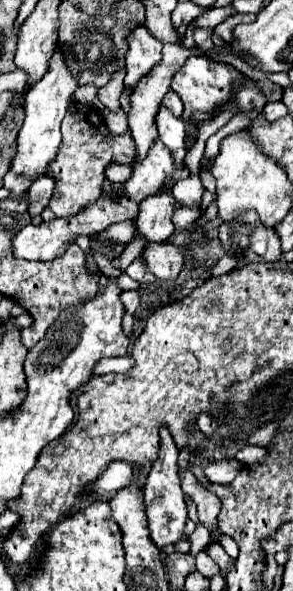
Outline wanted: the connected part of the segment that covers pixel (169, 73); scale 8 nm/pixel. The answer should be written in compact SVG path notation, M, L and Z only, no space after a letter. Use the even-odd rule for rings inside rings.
M164 45L164 51L162 51L162 61L158 63L158 67L154 67L142 81L140 85L134 89L134 93L130 95L130 101L132 101L132 109L130 109L130 115L128 115L128 125L130 125L130 131L132 131L132 139L136 143L136 157L142 159L148 155L150 147L154 145L154 141L158 139L158 131L154 127L154 115L158 115L158 107L162 107L162 99L166 97L166 93L170 91L170 85L172 85L172 79L174 79L174 73L182 67L182 63L194 55L194 51L188 51L188 49L182 49L182 45Z

